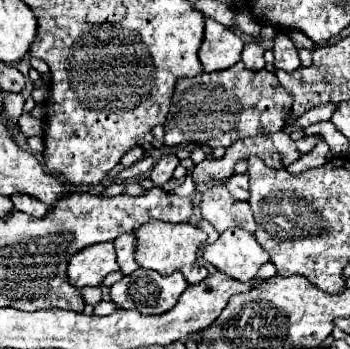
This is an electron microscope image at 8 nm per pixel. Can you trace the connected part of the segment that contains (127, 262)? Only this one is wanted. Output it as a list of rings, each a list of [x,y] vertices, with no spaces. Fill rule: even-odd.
[[[123,234],[115,240],[115,250],[117,250],[117,262],[121,266],[123,274],[133,274],[139,264],[135,262],[135,234]]]

